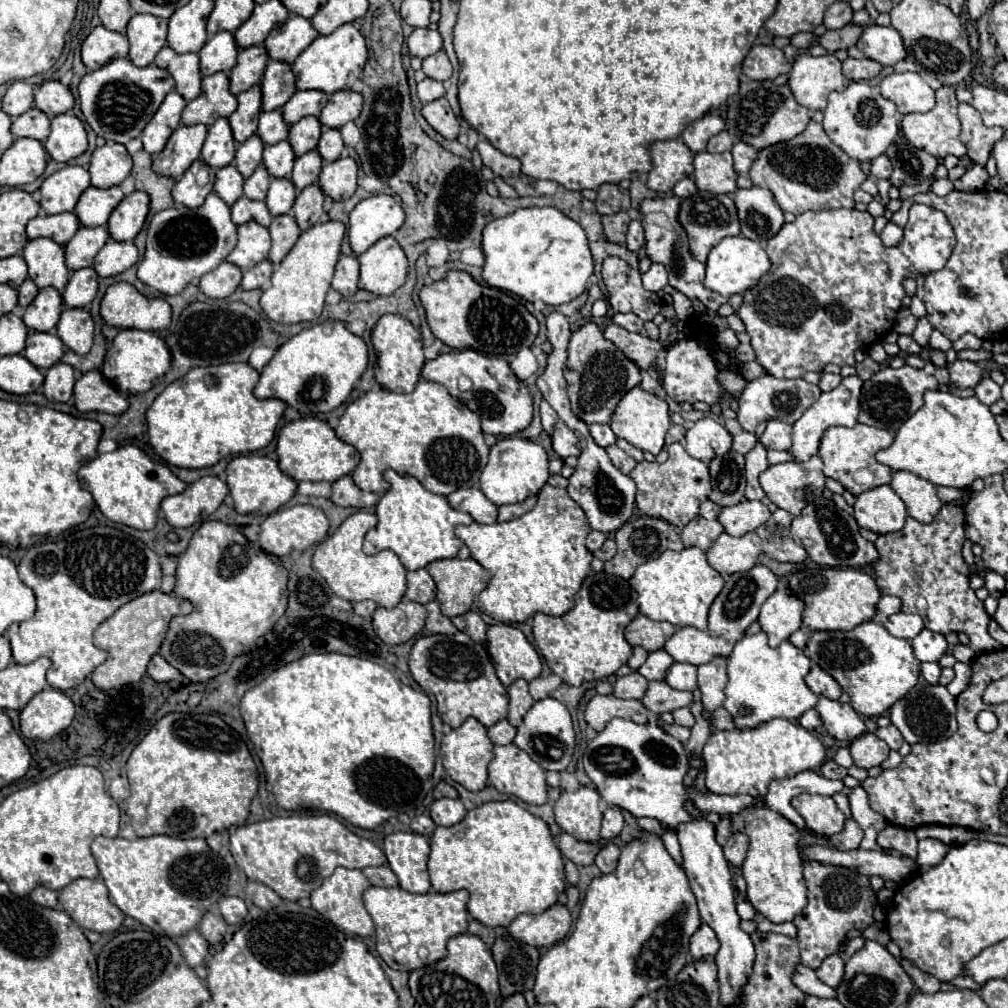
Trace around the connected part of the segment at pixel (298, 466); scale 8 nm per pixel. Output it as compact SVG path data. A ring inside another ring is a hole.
M314 416L300 418L296 422L288 422L278 434L276 454L278 454L280 468L298 482L302 482L302 480L334 482L340 476L350 474L360 462L356 448L346 444L344 440L340 440L326 420L320 420Z

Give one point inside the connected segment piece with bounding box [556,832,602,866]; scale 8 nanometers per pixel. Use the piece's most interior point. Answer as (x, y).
(581, 853)

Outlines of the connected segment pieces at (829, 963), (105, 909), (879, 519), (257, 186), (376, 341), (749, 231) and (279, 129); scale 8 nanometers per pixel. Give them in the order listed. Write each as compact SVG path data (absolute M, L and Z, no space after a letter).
M838 954L828 956L828 958L820 964L820 968L816 970L816 974L818 974L818 978L820 978L824 984L828 984L830 988L838 988L840 980L842 980L842 976L844 976L844 958L838 956Z
M76 878L58 892L60 906L84 930L116 932L122 926L124 912L110 902L102 878Z
M888 484L862 492L854 504L854 518L860 528L876 534L902 530L906 516L906 504L902 504L902 498Z
M258 166L256 172L244 182L244 196L250 200L264 200L270 186L270 174L264 166Z
M400 314L382 316L372 330L372 344L378 352L376 380L392 392L414 392L426 358L424 358L422 334L412 326L412 322Z
M748 188L734 194L742 234L754 242L764 244L776 236L784 224L784 216L774 196L766 188Z
M270 110L270 112L260 112L260 122L258 122L258 136L262 138L264 144L276 144L288 138L290 126L282 118L282 110Z

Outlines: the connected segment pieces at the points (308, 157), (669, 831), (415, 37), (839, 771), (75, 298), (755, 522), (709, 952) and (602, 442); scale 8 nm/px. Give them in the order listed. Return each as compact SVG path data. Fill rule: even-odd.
M310 150L296 158L294 162L294 172L292 172L292 182L298 190L314 184L320 176L322 170L322 156L318 156L316 150Z
M662 824L662 828L664 828L664 834L662 834L662 840L664 840L664 846L666 846L666 850L670 852L670 856L678 862L678 864L682 864L682 854L680 854L680 844L678 844L678 836L676 836L676 832L674 832L674 828L670 828L668 824Z
M416 28L408 38L408 50L412 56L418 56L418 58L434 56L434 52L442 50L442 36L438 30Z
M830 759L820 766L820 774L826 776L826 778L838 778L838 780L842 780L846 776L846 768L838 766L836 762Z
M80 268L76 270L70 280L68 280L68 286L62 294L64 298L64 304L70 306L70 308L86 308L90 306L90 302L94 300L96 296L96 290L98 290L98 272L94 272L94 268Z
M742 500L740 504L722 508L718 522L730 536L744 536L754 532L770 518L770 510L758 500Z
M702 924L690 938L690 954L692 958L700 960L704 956L714 956L714 952L718 952L718 938L708 924Z
M590 424L588 428L590 428L590 434L592 434L592 438L594 438L594 442L598 446L606 448L606 446L616 442L616 436L614 436L614 432L612 432L612 428L608 424Z

